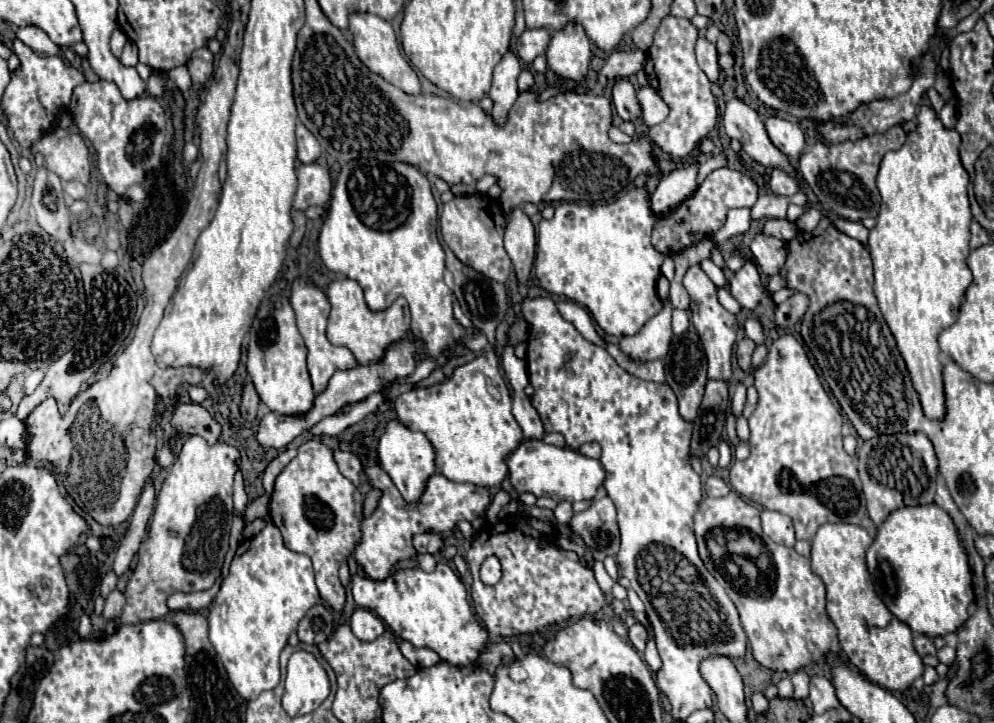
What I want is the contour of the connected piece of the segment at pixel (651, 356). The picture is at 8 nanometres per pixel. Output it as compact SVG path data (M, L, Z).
M664 301L664 309L656 317L652 317L642 327L640 333L632 337L622 337L618 343L618 349L630 359L640 363L662 359L668 353L668 347L672 341L670 313L672 313L672 305L670 301Z

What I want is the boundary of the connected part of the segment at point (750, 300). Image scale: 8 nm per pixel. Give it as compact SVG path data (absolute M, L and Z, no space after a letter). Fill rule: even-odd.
M746 263L732 279L730 293L744 309L756 309L764 297L764 285L754 263Z

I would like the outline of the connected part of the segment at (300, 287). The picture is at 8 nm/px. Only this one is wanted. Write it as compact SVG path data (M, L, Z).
M298 279L294 285L292 285L292 309L296 313L296 325L298 325L298 331L308 347L308 371L310 371L310 377L312 377L312 387L314 387L314 393L322 393L330 381L330 377L338 371L338 369L352 369L356 367L356 359L352 355L350 349L346 347L336 347L328 341L326 337L326 319L328 319L328 313L330 313L330 303L326 299L326 295L306 283L304 279Z

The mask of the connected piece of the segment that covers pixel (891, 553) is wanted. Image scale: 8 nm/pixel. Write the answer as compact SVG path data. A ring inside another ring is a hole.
M916 505L902 507L892 511L884 523L878 527L876 539L866 553L868 573L872 577L874 589L884 601L884 605L896 615L902 623L910 625L912 631L918 631L928 637L946 635L958 631L960 625L968 619L968 605L974 599L972 591L972 571L968 565L968 557L960 547L956 527L950 515L938 505Z

